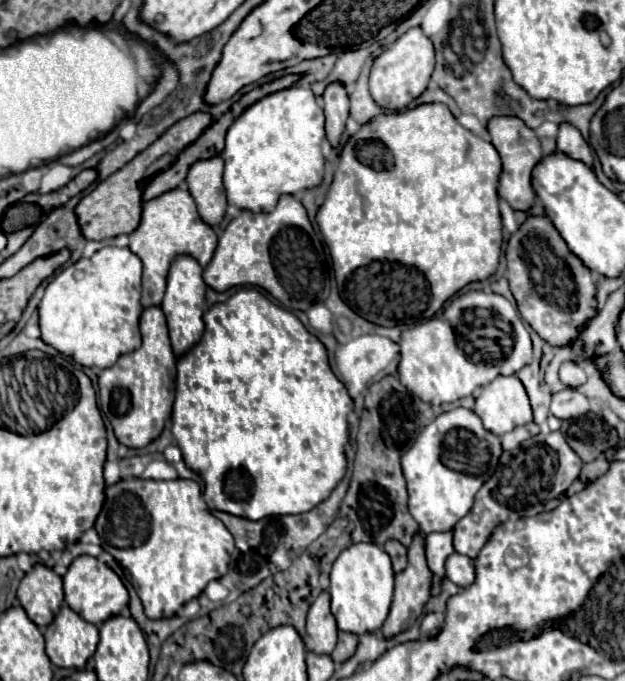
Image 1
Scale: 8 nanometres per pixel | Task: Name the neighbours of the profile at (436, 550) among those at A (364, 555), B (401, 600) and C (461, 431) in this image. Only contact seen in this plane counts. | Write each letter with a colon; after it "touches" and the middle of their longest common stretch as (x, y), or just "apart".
A: apart
B: touches (428, 566)
C: touches (438, 531)

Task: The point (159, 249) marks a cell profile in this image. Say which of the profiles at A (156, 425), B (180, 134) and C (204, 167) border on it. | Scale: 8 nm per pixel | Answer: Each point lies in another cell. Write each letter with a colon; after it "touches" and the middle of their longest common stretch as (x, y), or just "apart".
A: touches (151, 306)
B: touches (139, 220)
C: touches (199, 212)

